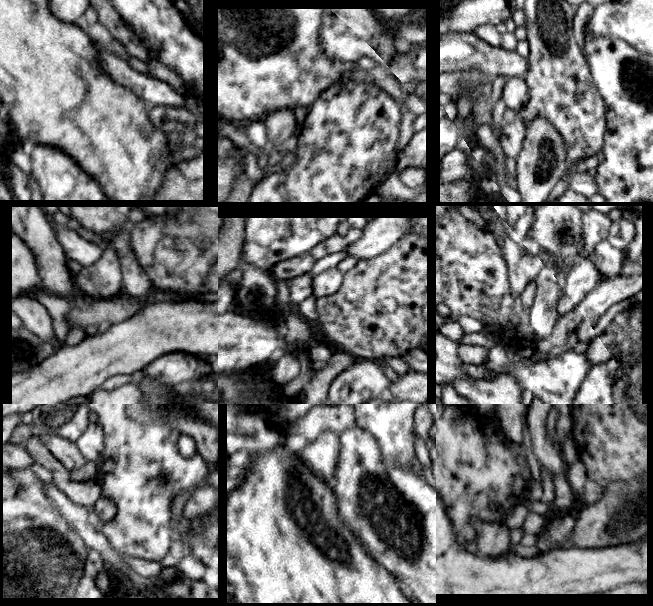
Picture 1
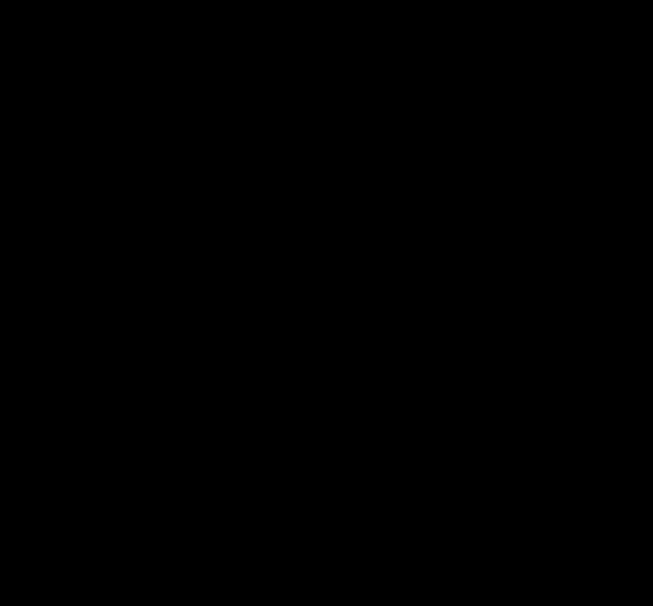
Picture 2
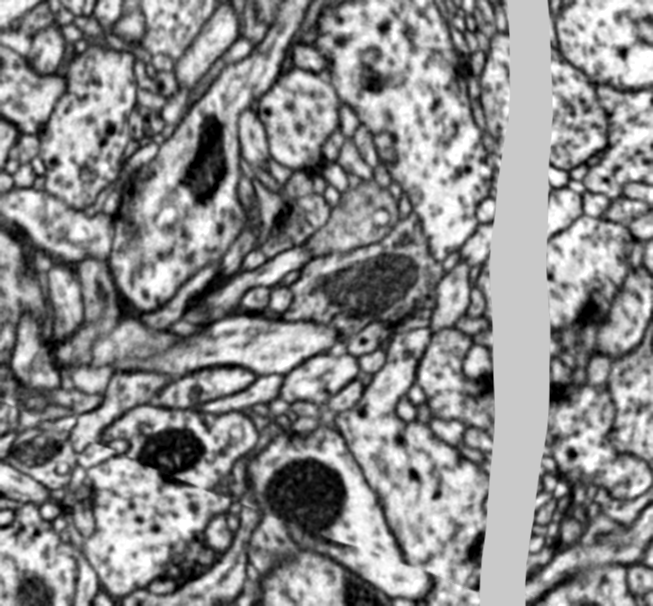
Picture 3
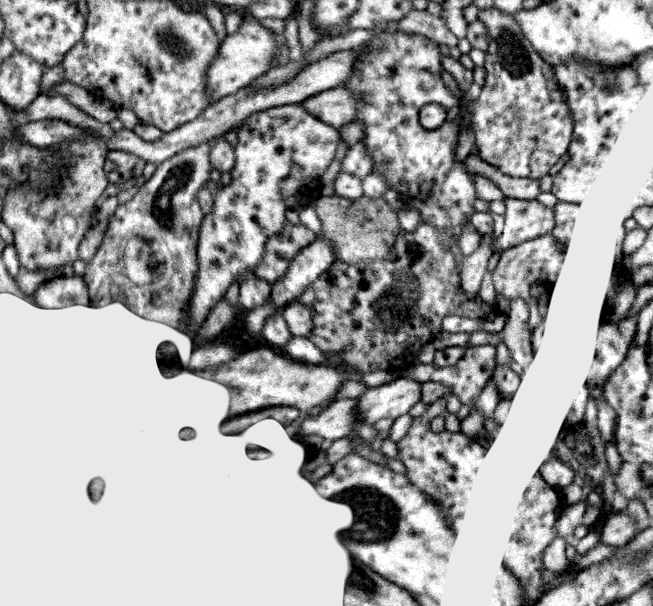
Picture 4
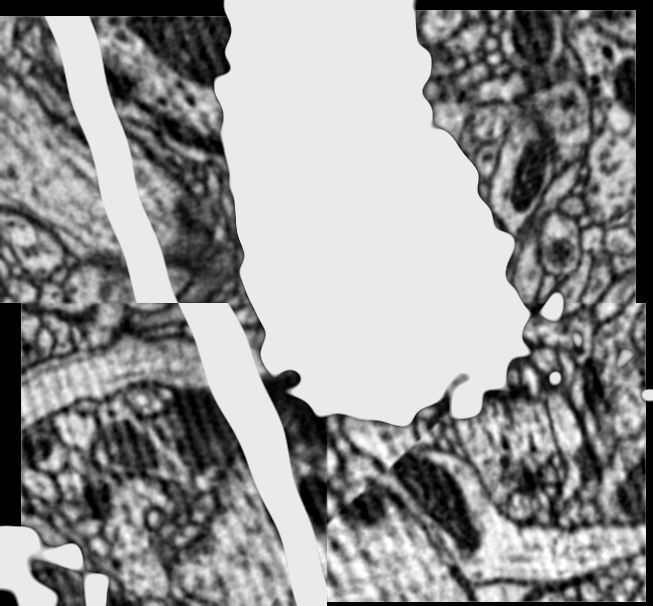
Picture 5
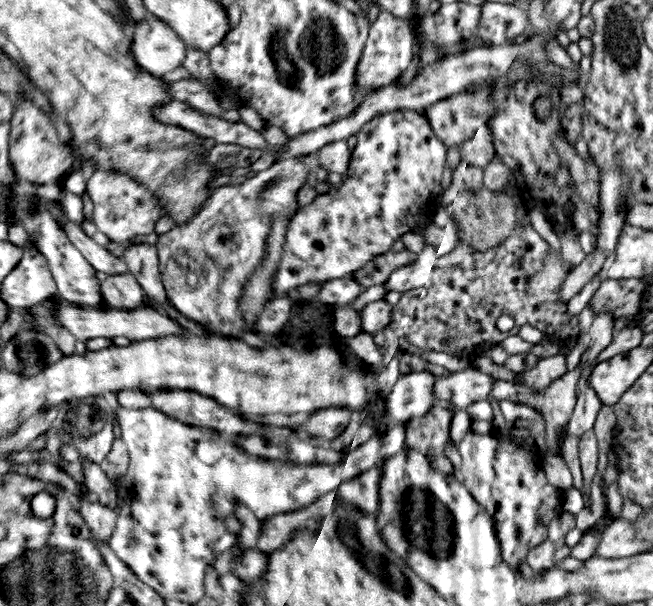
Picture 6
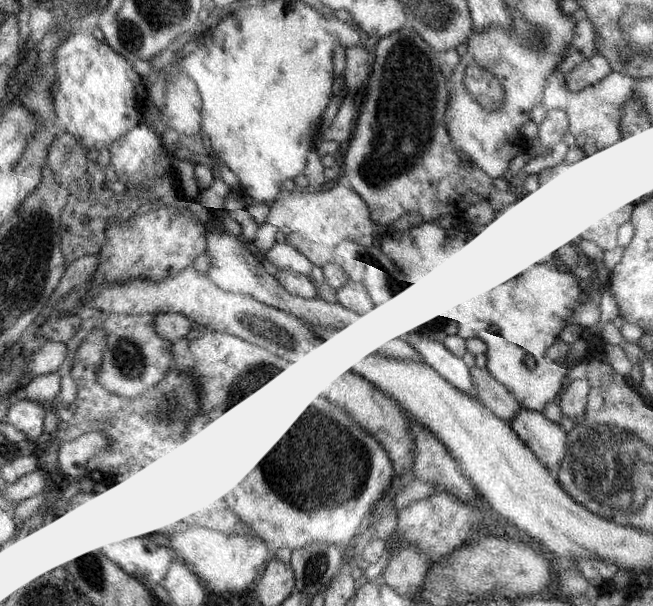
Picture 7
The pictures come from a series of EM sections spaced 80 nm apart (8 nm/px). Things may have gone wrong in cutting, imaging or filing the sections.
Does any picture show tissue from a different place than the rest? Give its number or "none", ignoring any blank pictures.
7

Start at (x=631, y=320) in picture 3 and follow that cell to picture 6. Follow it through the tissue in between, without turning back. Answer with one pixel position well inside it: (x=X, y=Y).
(x=613, y=377)

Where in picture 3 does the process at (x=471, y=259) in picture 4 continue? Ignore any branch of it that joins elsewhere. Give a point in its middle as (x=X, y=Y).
(x=453, y=294)

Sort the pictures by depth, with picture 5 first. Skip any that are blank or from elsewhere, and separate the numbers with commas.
5, 1, 6, 4, 3

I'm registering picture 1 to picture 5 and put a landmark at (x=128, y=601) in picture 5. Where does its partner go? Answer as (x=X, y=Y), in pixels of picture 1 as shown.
(x=123, y=565)

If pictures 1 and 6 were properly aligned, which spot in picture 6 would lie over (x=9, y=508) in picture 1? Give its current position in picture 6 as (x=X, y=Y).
(x=32, y=525)

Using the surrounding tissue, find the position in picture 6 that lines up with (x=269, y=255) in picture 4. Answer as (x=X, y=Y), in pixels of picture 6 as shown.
(x=365, y=264)

